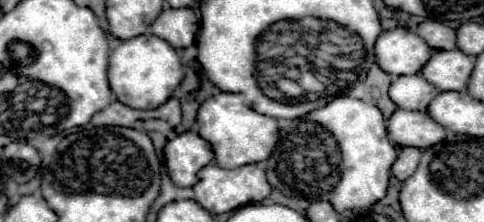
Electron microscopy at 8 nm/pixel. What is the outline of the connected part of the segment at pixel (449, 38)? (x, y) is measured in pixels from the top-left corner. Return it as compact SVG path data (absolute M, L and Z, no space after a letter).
M425 21L417 29L431 49L455 49L455 31L439 21Z

